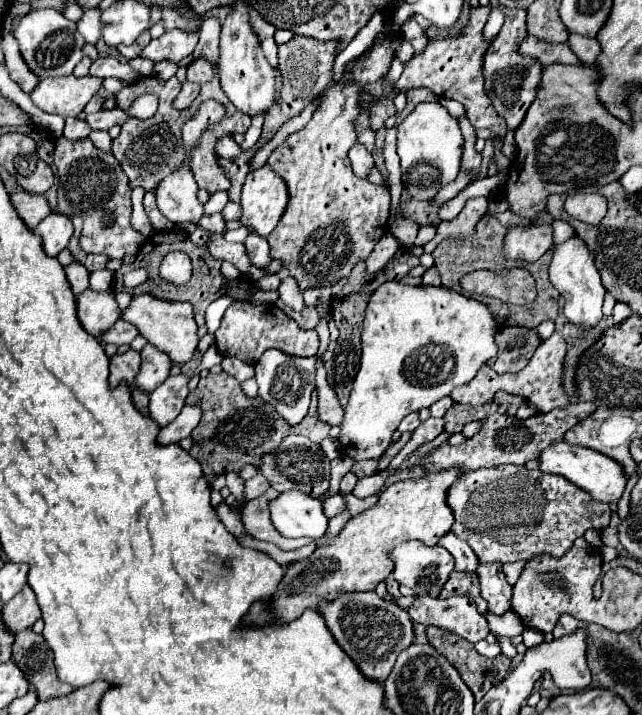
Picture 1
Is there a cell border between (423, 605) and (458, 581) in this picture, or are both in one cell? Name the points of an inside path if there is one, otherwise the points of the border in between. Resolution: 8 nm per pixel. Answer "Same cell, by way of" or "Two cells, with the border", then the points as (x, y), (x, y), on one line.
Two cells, with the border (439, 597), (450, 598), (454, 595), (468, 596), (476, 602), (478, 611), (481, 614), (486, 615)

